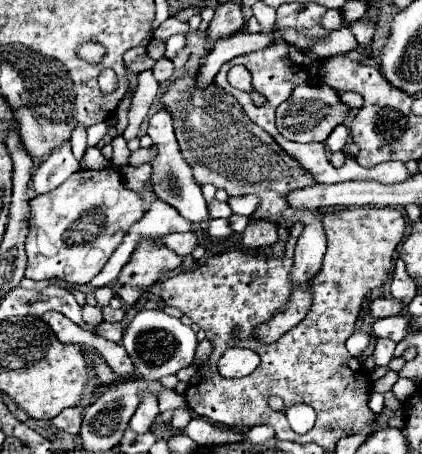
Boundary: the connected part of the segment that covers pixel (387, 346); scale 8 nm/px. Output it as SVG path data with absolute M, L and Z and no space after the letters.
M377 340L377 346L375 346L375 352L373 352L373 358L375 358L375 364L377 366L387 366L389 360L393 358L393 350L395 350L395 342L393 340Z

